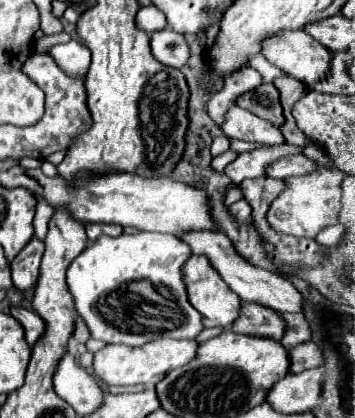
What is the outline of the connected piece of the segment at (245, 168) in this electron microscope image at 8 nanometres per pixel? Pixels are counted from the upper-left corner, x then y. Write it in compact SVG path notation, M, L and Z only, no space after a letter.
M282 144L282 146L272 146L272 148L256 148L256 150L248 150L238 154L238 158L234 162L230 162L226 166L226 176L230 176L230 180L234 184L240 184L244 178L254 178L254 176L266 176L268 166L272 166L276 160L284 158L284 156L292 156L292 154L302 154L304 148L300 146L292 146L292 144Z

